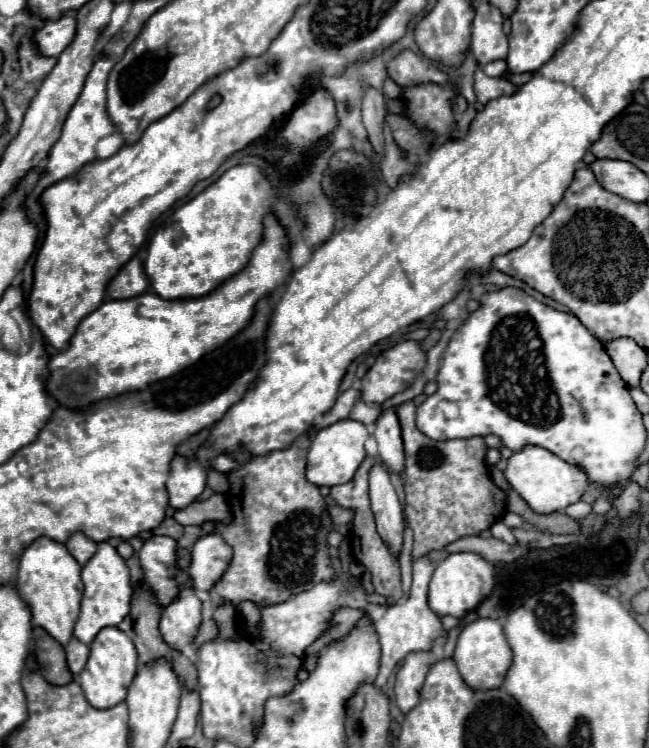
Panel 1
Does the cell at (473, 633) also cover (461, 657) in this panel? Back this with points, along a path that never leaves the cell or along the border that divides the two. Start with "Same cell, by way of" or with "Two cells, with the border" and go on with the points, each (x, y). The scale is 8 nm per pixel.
Same cell, by way of (468, 645)

